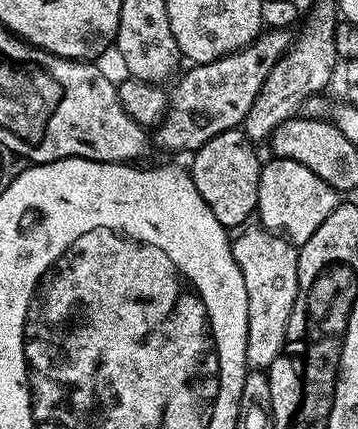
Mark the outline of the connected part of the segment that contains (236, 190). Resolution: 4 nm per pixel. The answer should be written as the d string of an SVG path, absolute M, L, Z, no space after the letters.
M238 127L223 131L223 135L215 135L215 139L207 139L207 143L196 149L191 157L193 182L199 195L203 195L203 203L211 207L211 215L215 215L215 219L219 219L219 223L229 231L244 226L248 222L245 220L257 212L259 175L263 161L257 158L253 149L256 149L254 142L245 136L244 128Z

